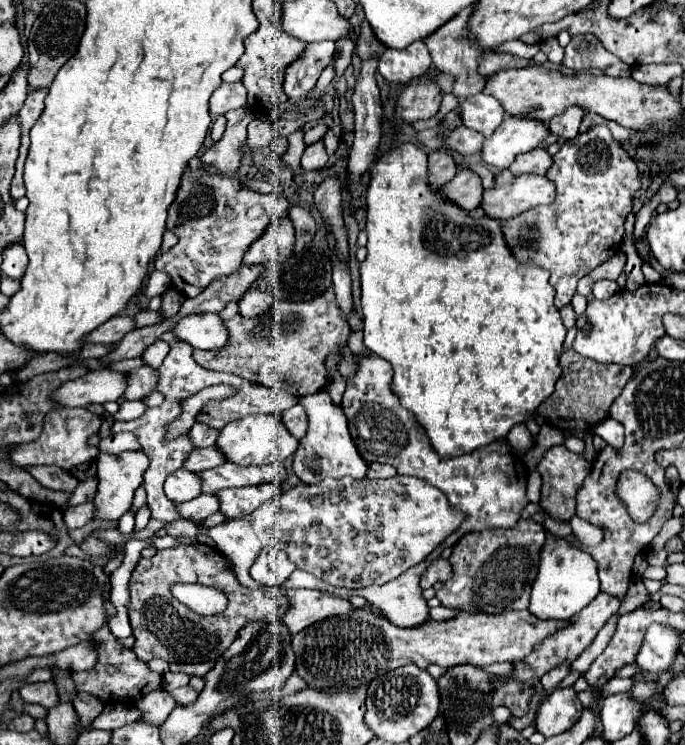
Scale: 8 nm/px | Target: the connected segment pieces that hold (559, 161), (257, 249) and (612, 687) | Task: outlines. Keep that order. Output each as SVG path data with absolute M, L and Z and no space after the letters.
M595 125L587 133L577 135L571 141L565 141L563 147L553 157L553 165L547 177L557 187L555 203L543 205L537 209L529 209L529 213L521 213L503 223L503 233L509 239L513 255L521 263L541 265L551 273L551 283L557 291L555 307L561 309L575 295L575 287L581 277L585 277L591 269L613 257L621 249L623 241L623 223L633 207L633 193L641 187L639 171L633 155L629 155L611 135L607 125Z
M289 219L281 221L279 225L271 225L265 231L265 237L255 241L245 253L245 265L267 265L267 263L285 263L293 257L295 247L295 233Z
M614 677L607 682L602 689L602 696L607 697L613 693L625 692L631 690L633 686L632 678Z

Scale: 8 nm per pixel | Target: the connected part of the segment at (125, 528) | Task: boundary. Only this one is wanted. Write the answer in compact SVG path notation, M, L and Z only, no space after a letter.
M129 509L121 519L119 519L119 531L121 533L131 533L135 529L135 511Z

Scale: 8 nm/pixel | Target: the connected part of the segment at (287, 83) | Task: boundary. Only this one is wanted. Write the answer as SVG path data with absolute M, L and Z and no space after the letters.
M321 41L321 43L309 43L301 59L297 59L293 65L289 65L289 71L285 71L283 91L291 101L301 101L309 95L309 91L315 87L321 71L329 65L335 53L333 41Z

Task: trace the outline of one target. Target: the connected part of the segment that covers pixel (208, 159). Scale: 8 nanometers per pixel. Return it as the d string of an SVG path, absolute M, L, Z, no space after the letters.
M235 109L229 111L225 117L227 117L227 129L223 137L201 155L201 165L217 173L233 173L241 167L243 147L247 139L247 125L253 119L253 113L249 109Z

